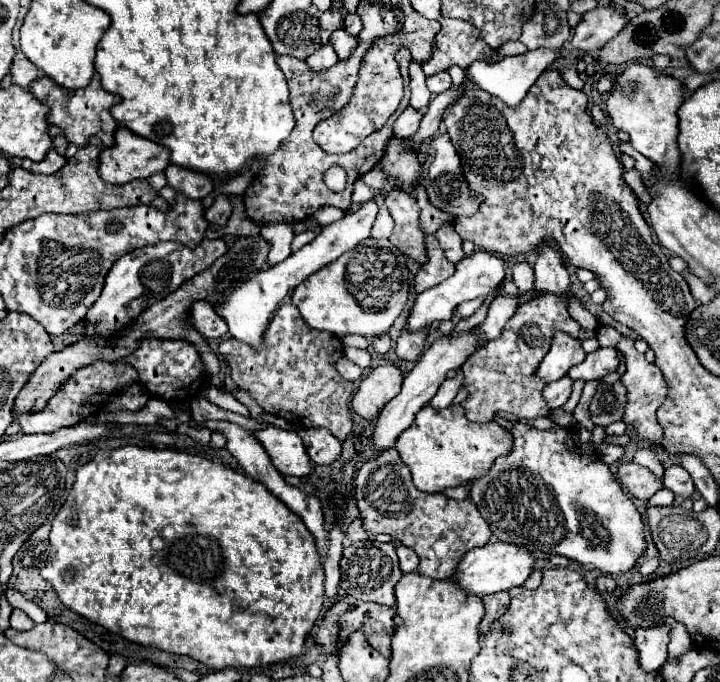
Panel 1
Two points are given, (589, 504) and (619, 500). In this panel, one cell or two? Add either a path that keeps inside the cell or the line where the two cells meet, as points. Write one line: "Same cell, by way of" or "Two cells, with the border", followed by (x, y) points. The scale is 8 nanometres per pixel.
Same cell, by way of (607, 510)

